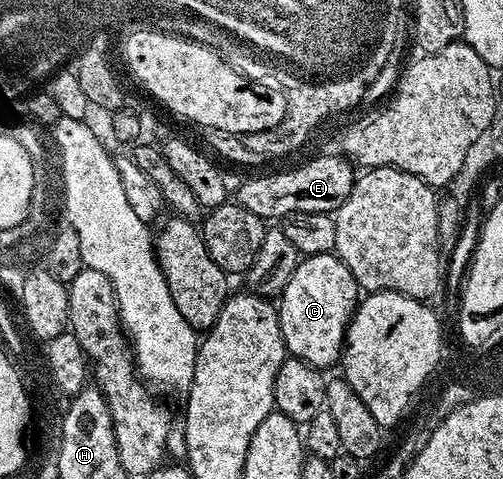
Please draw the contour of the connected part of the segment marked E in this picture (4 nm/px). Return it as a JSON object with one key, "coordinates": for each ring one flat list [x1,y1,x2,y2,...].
{"coordinates":[[343,156,336,157,316,157,313,161,308,161,305,165,300,165,297,169,284,169,281,173,264,173,261,177,244,179,241,187,234,193,235,200,246,211,254,211,254,215,265,219,277,217,283,219,289,217,291,213,301,213,302,211,318,211,319,213,335,214,336,210,342,207,342,203,348,201,348,196,352,186,356,184,357,174,354,170,353,162]]}

